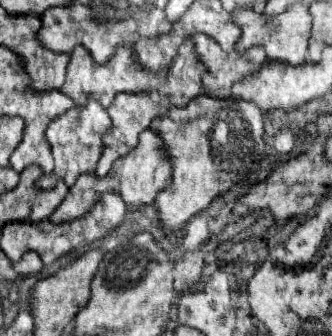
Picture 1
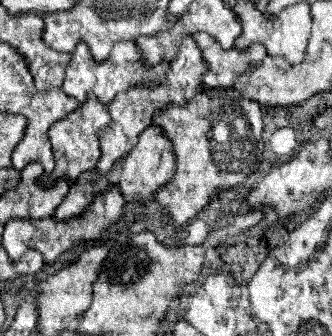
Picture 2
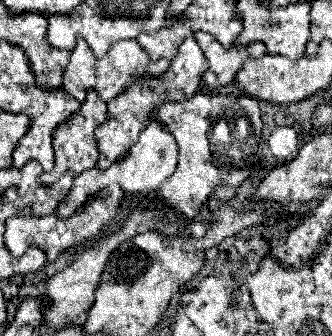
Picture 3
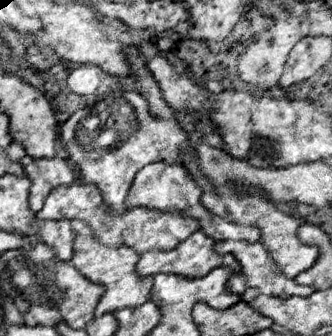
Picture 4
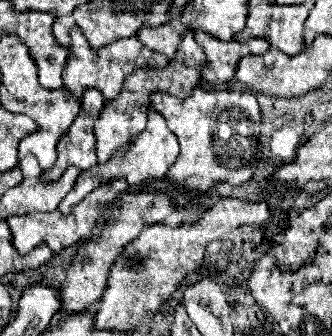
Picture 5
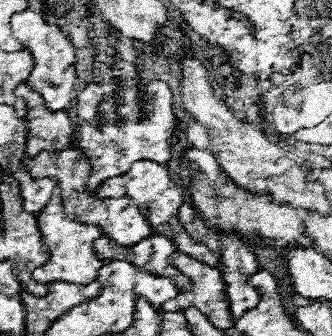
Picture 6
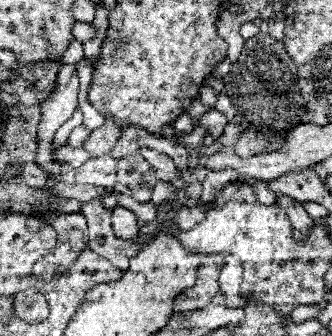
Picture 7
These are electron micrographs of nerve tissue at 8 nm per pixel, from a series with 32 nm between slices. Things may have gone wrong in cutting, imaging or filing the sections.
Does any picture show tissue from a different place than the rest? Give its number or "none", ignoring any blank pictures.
7

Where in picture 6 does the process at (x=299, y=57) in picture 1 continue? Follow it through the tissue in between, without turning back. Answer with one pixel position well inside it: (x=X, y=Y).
(x=4, y=71)

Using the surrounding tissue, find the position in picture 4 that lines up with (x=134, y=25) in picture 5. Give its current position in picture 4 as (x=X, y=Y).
(x=60, y=269)

